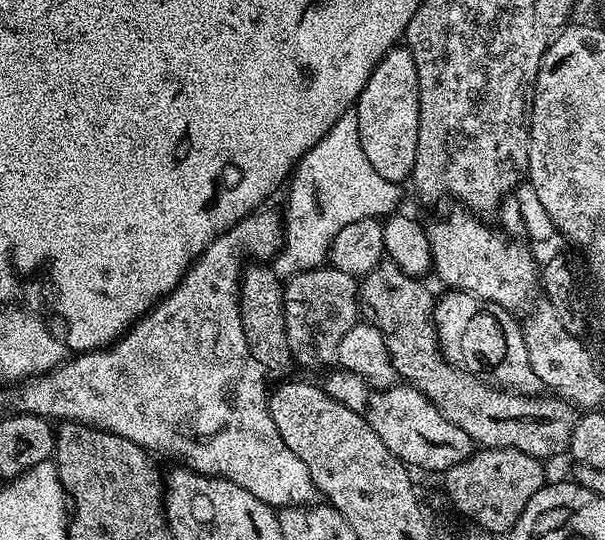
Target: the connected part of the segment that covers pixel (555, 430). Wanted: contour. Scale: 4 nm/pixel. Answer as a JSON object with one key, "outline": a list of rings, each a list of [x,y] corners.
{"outline":[[[390,259],[382,260],[359,281],[360,304],[364,312],[365,309],[369,312],[368,320],[383,335],[398,378],[424,393],[451,423],[463,427],[478,446],[514,449],[538,459],[564,454],[579,416],[578,410],[568,400],[553,395],[522,395],[494,387],[449,364],[437,344],[437,329],[433,324],[435,297],[429,294],[425,283],[405,274]]]}

